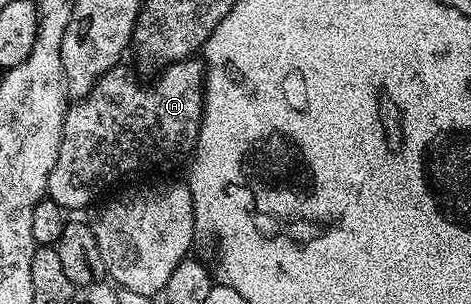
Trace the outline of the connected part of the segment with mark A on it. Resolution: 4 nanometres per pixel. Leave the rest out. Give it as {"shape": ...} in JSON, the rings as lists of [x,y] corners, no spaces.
{"shape":[[[188,59],[185,61],[173,61],[170,65],[162,70],[163,73],[156,79],[152,85],[142,85],[135,78],[135,73],[131,69],[126,69],[126,64],[120,63],[114,65],[105,75],[101,75],[101,79],[95,81],[95,86],[89,91],[89,95],[78,98],[68,108],[63,115],[63,134],[61,135],[61,147],[57,151],[57,163],[53,163],[53,171],[49,171],[47,176],[46,196],[50,200],[56,201],[64,211],[72,211],[71,209],[83,209],[86,205],[91,205],[103,192],[106,191],[107,185],[111,185],[114,181],[119,181],[122,177],[127,177],[130,173],[138,171],[142,165],[159,165],[168,157],[169,160],[175,161],[178,157],[186,158],[188,154],[194,150],[195,140],[199,138],[199,128],[203,122],[203,83],[205,80],[205,65],[202,60]]]}

